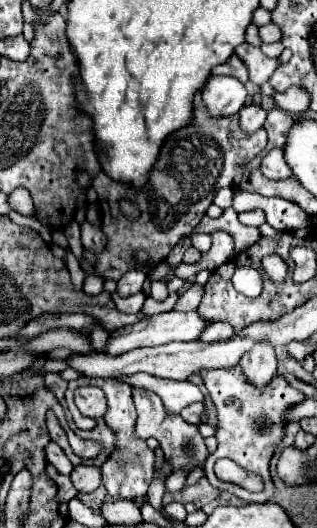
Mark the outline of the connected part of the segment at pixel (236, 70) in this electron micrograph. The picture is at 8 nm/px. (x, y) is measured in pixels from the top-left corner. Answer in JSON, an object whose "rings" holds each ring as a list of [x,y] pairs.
{"rings":[[[231,55],[225,63],[213,67],[213,75],[231,75],[231,77],[239,79],[241,83],[247,83],[245,65],[241,63],[241,59],[237,59],[237,55]]]}

